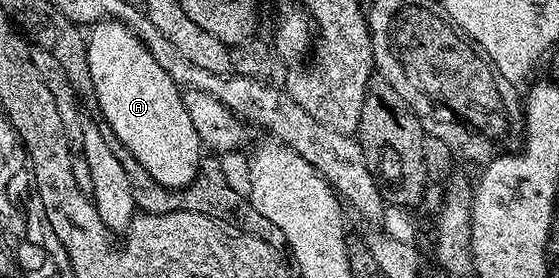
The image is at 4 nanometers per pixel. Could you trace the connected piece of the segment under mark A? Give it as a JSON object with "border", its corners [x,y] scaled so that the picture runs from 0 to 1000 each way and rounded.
{"border":[[[179,76],[154,133],[154,223],[175,360],[172,392],[182,403],[181,432],[200,457],[208,500],[229,529],[258,615],[265,615],[279,658],[302,680],[329,680],[345,662],[365,565],[365,525],[351,486],[351,457],[343,457],[343,428],[336,428],[322,309],[308,288],[301,255],[293,255],[293,241],[286,241],[286,227],[279,227],[279,212],[272,212],[254,144],[211,76]]]}

